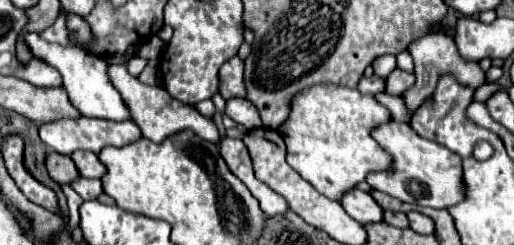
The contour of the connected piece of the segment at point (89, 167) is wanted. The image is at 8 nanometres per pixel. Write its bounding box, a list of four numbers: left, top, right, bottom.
[71,151,107,179]

